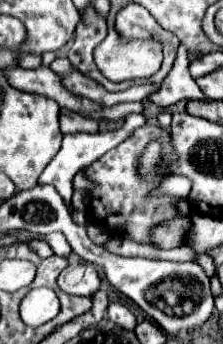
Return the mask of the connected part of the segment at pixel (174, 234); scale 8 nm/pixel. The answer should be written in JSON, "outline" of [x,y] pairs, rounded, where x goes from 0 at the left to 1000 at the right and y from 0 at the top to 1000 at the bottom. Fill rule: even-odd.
{"outline":[[[821,631],[803,642],[722,648],[713,660],[686,666],[686,701],[722,724],[830,712],[830,683],[848,677],[848,660],[857,660],[857,637],[848,631]]]}

